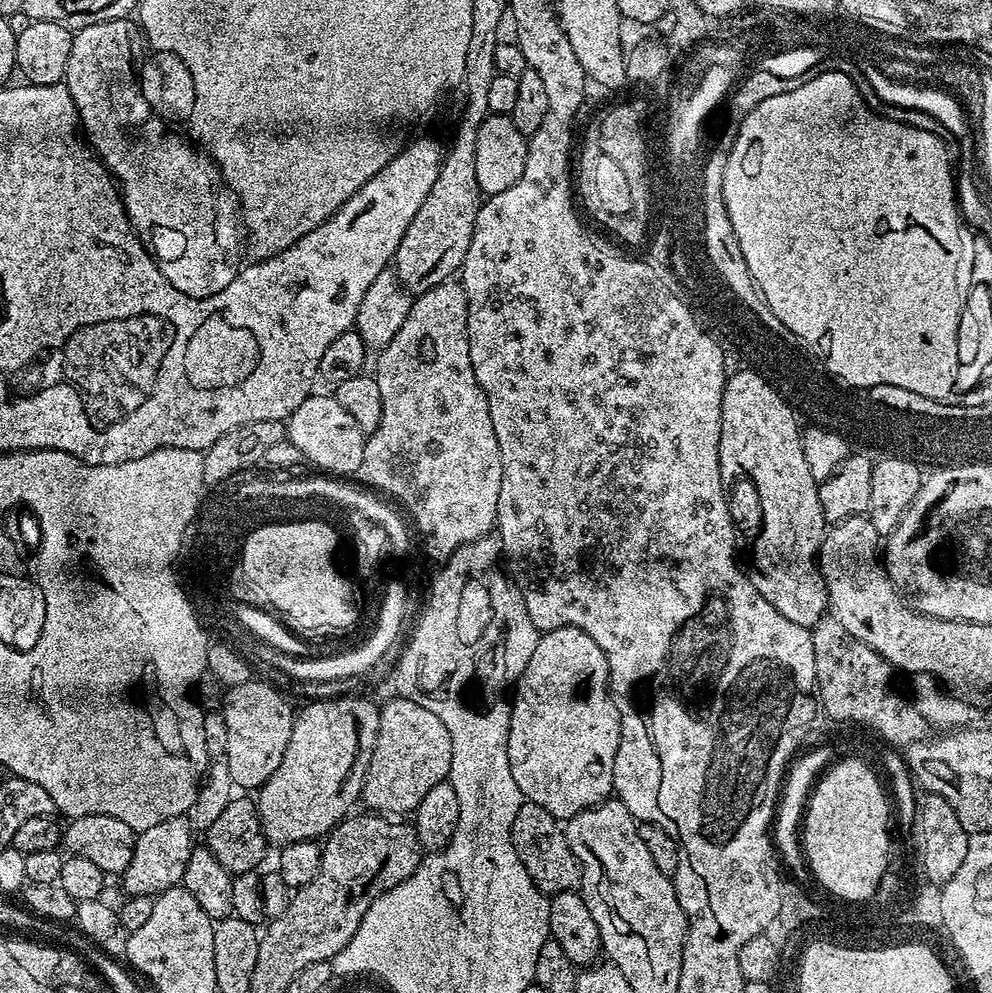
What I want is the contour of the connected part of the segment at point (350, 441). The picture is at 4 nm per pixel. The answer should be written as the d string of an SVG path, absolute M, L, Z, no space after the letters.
M335 395L307 396L302 406L298 406L298 410L294 410L286 421L286 438L294 442L298 450L302 450L313 469L316 467L324 471L321 473L345 478L351 472L359 473L362 469L366 434L360 429L358 422L354 422L354 417L337 402Z

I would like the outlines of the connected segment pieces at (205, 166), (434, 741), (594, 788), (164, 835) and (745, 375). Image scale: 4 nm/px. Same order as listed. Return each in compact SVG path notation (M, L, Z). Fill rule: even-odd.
M128 18L87 24L79 29L72 38L70 58L66 62L62 83L70 90L70 98L74 98L87 143L118 183L118 191L135 236L155 256L170 286L182 290L182 294L204 300L207 296L218 294L218 290L226 290L226 286L234 282L238 271L235 248L242 244L241 233L240 236L236 233L234 225L216 220L228 208L230 188L224 183L224 177L220 175L220 169L211 156L187 139L184 141L172 132L165 136L148 136L148 132L155 130L156 124L148 120L153 109L145 97L145 101L140 97L136 72L132 69L132 47L136 44L136 36L138 40L137 25Z
M397 696L381 703L379 710L376 745L367 757L368 772L366 768L362 776L362 804L376 814L412 814L429 790L447 781L452 761L450 733L437 717L414 704L404 703Z
M571 626L555 628L543 633L538 646L534 646L534 655L530 657L530 662L526 662L526 670L520 676L515 692L516 697L511 697L510 700L512 713L508 731L508 757L510 758L510 774L514 774L514 782L518 782L518 790L523 794L525 801L542 806L542 810L546 810L557 820L567 822L574 814L587 808L593 808L595 804L601 804L602 801L609 799L613 795L612 774L614 758L618 754L618 742L620 741L620 719L608 686L608 659L606 654L602 654L602 646L598 646L598 642L590 638L590 634Z
M175 816L150 830L139 833L132 851L130 864L122 874L125 893L128 896L160 896L166 890L177 887L183 881L188 855L192 852L194 841L184 816Z
M756 370L751 372L736 372L727 377L724 381L722 394L722 418L720 419L720 473L724 479L724 487L729 493L736 492L736 500L740 504L753 504L756 509L753 510L753 520L748 520L744 524L744 528L748 532L753 532L753 536L748 540L748 568L746 564L746 575L748 580L754 586L754 590L758 594L762 594L762 598L766 598L766 602L770 602L770 606L774 606L774 610L778 610L778 614L782 614L782 618L790 618L790 622L798 622L798 626L811 630L813 626L821 620L829 611L828 591L824 585L824 580L820 577L818 567L818 557L820 555L820 544L824 540L826 531L826 521L822 514L822 502L818 498L818 490L820 485L814 478L814 474L810 474L810 466L806 466L806 454L802 450L802 424L798 419L797 413L791 407L789 402L781 396L778 389L764 375Z

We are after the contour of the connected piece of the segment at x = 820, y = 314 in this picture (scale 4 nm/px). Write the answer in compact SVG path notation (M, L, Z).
M829 71L827 75L801 79L794 90L786 90L786 94L766 98L766 102L754 106L740 123L726 158L726 170L721 174L718 192L724 195L722 204L728 211L742 258L761 298L782 326L819 361L829 377L854 388L889 384L902 386L902 390L914 390L914 394L922 394L924 398L948 398L957 391L959 316L966 308L965 300L974 283L971 252L974 236L968 233L969 225L960 211L954 171L948 161L949 145L944 145L924 128L879 116L859 91L861 89L853 85L850 77Z

